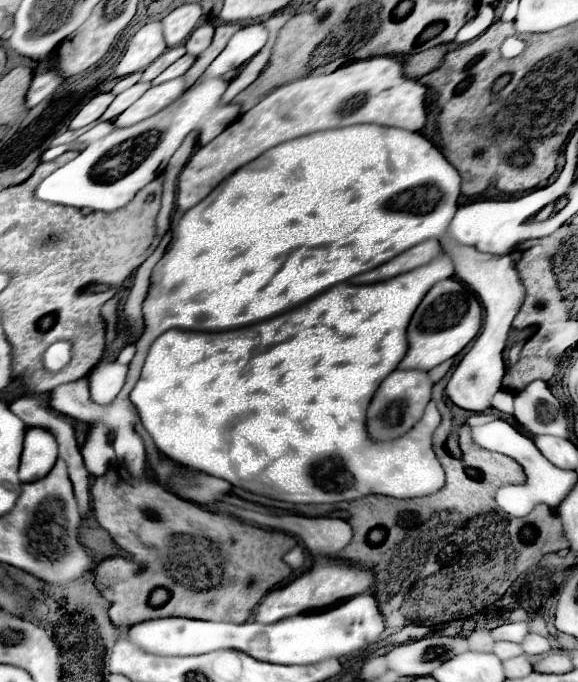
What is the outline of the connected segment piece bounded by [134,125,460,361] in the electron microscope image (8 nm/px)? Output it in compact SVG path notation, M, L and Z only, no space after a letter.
M350 125L342 129L328 129L320 133L310 133L292 141L286 141L282 145L272 147L258 159L246 163L238 171L234 171L228 179L224 179L204 201L200 201L196 207L188 209L180 221L172 229L172 245L166 251L166 255L156 263L154 267L154 285L150 285L148 297L144 301L144 321L146 331L136 341L138 353L134 361L144 361L146 349L150 343L162 335L168 329L192 329L192 331L222 331L222 329L236 329L246 327L256 321L274 317L286 309L292 309L306 301L308 297L314 297L326 289L330 289L336 283L342 283L362 271L374 269L392 257L400 255L402 251L426 241L426 239L440 239L454 217L456 201L460 195L460 175L458 171L448 163L448 159L420 133L394 129L394 127L382 127L382 125Z

